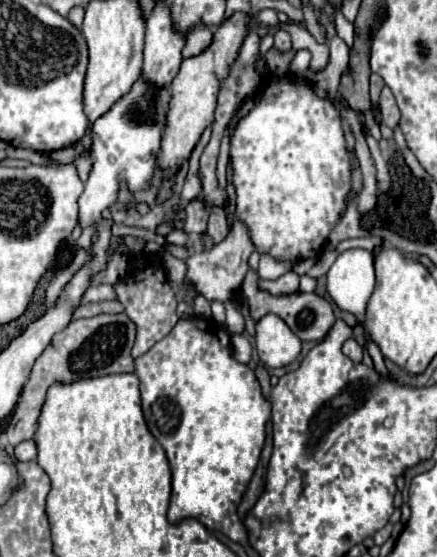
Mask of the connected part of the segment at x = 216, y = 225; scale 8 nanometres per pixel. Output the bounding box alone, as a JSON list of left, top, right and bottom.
[208,206,228,244]

